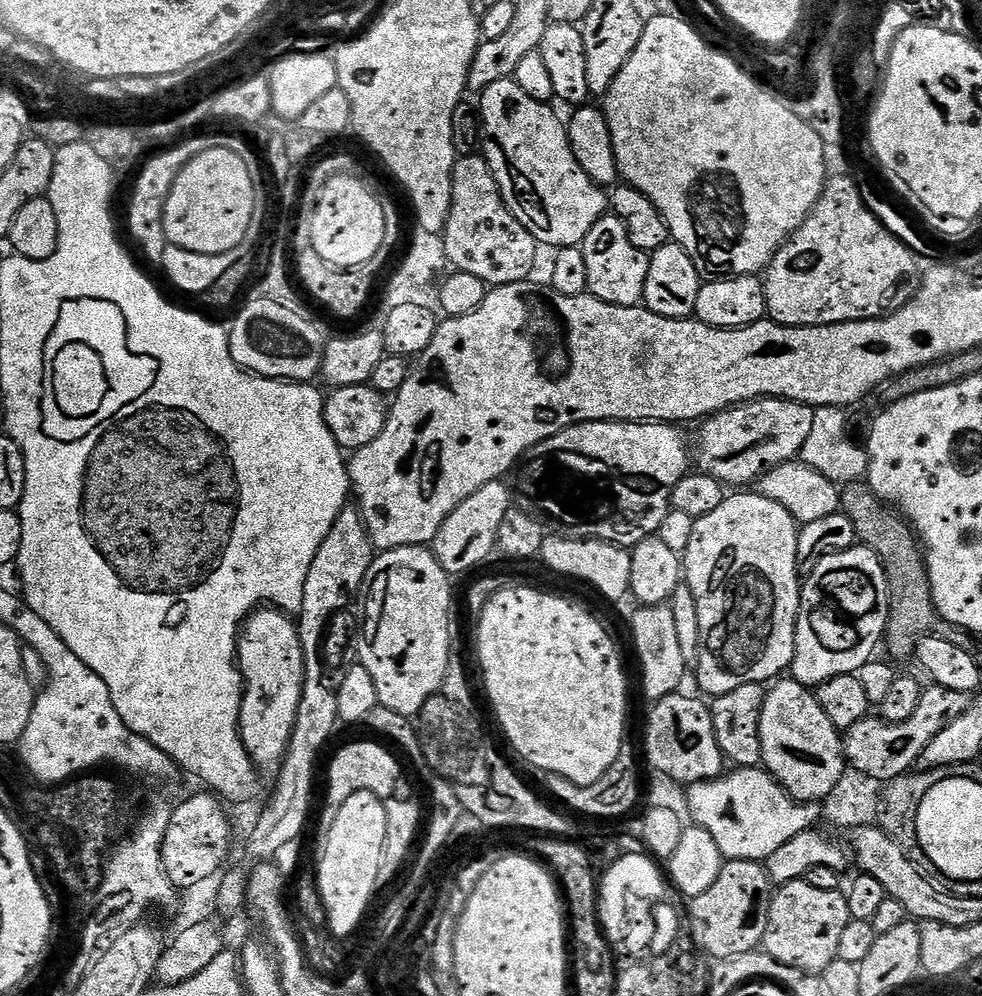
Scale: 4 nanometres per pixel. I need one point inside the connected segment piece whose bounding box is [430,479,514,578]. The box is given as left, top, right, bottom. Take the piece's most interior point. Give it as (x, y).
(469, 535)

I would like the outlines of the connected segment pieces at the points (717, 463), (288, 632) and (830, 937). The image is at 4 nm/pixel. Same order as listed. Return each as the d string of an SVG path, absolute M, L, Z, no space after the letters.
M766 396L763 400L751 400L748 404L739 404L736 408L727 408L707 417L699 425L700 433L694 436L694 464L701 472L720 480L725 486L748 486L759 481L760 477L779 464L795 461L800 455L800 445L810 435L810 426L814 426L814 411L807 404L793 400L780 400L776 396Z
M275 606L253 612L238 636L238 667L245 684L240 739L259 769L275 771L288 747L303 692L304 651L297 621Z
M807 879L779 885L770 906L763 951L782 962L782 966L797 968L809 974L823 974L826 966L837 959L842 933L853 920L847 900L843 891L818 890L810 886Z

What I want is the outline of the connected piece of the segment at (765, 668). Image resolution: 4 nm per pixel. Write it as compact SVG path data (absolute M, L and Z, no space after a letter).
M756 490L725 495L722 506L696 520L690 546L682 554L682 576L697 602L700 653L694 661L696 684L708 698L730 694L738 686L767 685L791 669L796 649L802 573L798 566L798 522L778 502Z

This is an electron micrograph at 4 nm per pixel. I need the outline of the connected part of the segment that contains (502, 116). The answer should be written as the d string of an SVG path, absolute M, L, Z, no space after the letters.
M514 78L486 86L478 98L482 155L498 182L510 214L514 214L514 218L518 218L518 222L522 222L522 226L530 230L537 245L549 244L549 249L552 250L583 245L586 234L590 234L593 226L609 211L610 196L601 185L586 175L582 166L578 166L578 158L574 158L565 121L556 117L551 103L543 104L538 102L538 98L530 98L530 94L526 94L526 90L522 90L522 86L518 86Z

